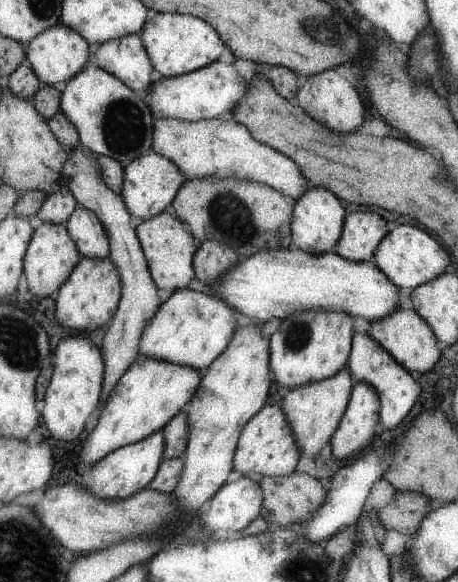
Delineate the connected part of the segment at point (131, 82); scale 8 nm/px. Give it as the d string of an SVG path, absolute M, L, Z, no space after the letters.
M137 33L102 42L92 60L135 92L147 94L162 77L150 63L142 37Z

